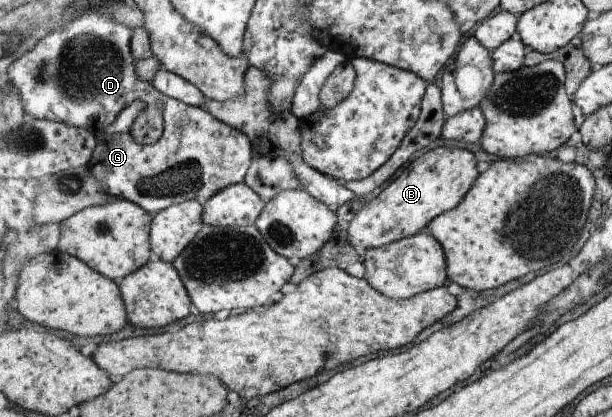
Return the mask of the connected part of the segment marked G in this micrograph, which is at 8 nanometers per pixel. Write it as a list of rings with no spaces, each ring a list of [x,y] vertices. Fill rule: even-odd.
[[[162,96],[164,116],[164,131],[159,139],[149,145],[136,144],[132,138],[132,124],[134,118],[144,110],[145,102],[137,100],[118,115],[116,122],[109,126],[106,131],[97,136],[97,147],[94,151],[93,160],[88,165],[91,171],[100,178],[105,191],[110,196],[134,201],[155,216],[169,206],[177,205],[186,201],[198,201],[203,206],[225,188],[236,183],[244,182],[253,157],[252,144],[248,136],[236,130],[231,124],[225,124],[214,118],[205,108],[186,104],[169,96]]]

